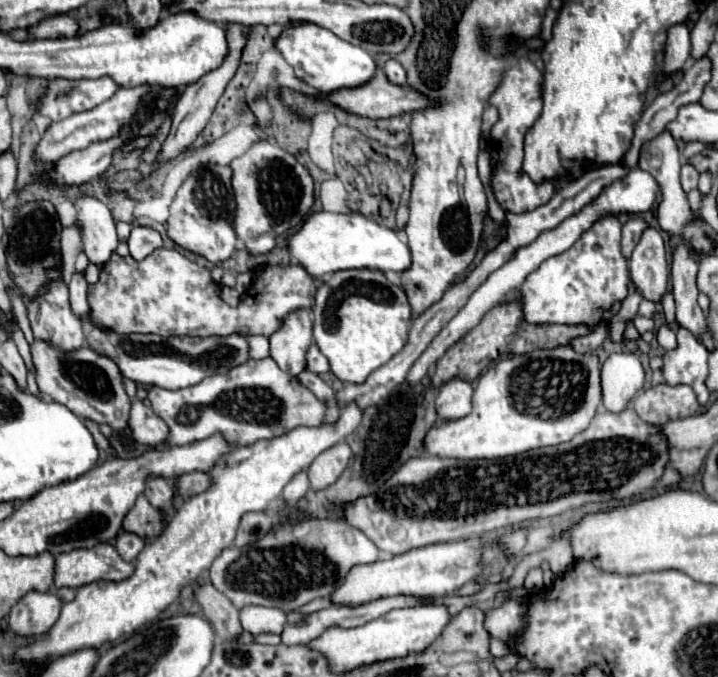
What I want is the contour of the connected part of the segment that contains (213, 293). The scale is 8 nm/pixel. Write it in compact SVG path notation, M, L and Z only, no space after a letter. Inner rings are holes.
M156 249L146 259L134 261L130 255L120 257L112 253L112 257L104 263L100 271L98 283L88 287L88 305L90 305L90 321L94 327L106 327L118 333L158 333L158 335L272 335L278 329L278 323L294 309L314 305L314 293L320 287L302 265L286 265L286 267L266 267L256 281L252 283L250 291L242 299L238 307L230 307L220 299L220 287L210 277L210 271L198 267L188 257L184 257L176 249Z

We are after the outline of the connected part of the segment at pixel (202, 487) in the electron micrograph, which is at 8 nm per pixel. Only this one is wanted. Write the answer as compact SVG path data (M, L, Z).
M194 471L190 475L180 475L176 481L176 491L178 491L180 499L198 495L198 493L206 491L206 487L210 487L210 475L200 473L200 471Z

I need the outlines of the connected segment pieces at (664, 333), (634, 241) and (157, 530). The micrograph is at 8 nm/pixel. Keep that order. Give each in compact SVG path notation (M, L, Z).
M668 325L660 327L658 331L658 343L664 347L664 349L674 349L676 347L676 335L672 333L672 329Z
M630 217L624 221L624 225L622 225L622 253L624 253L626 261L630 259L634 247L638 245L638 239L640 239L642 231L646 229L646 225L648 223L640 217Z
M140 495L136 505L128 511L128 515L124 519L124 531L152 539L162 533L164 523L166 523L166 519L162 519L162 515L158 515L158 511L154 511L154 507L150 507L148 499L144 495Z

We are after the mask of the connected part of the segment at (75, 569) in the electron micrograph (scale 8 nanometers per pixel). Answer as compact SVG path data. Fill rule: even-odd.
M98 543L92 549L78 549L56 555L54 587L82 587L92 581L124 581L134 573L134 563L124 561L114 545Z

